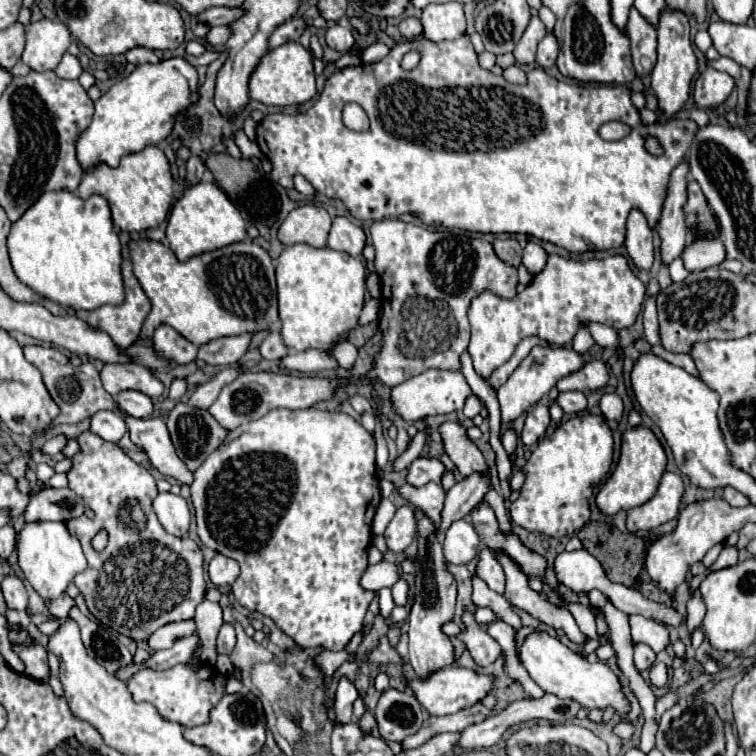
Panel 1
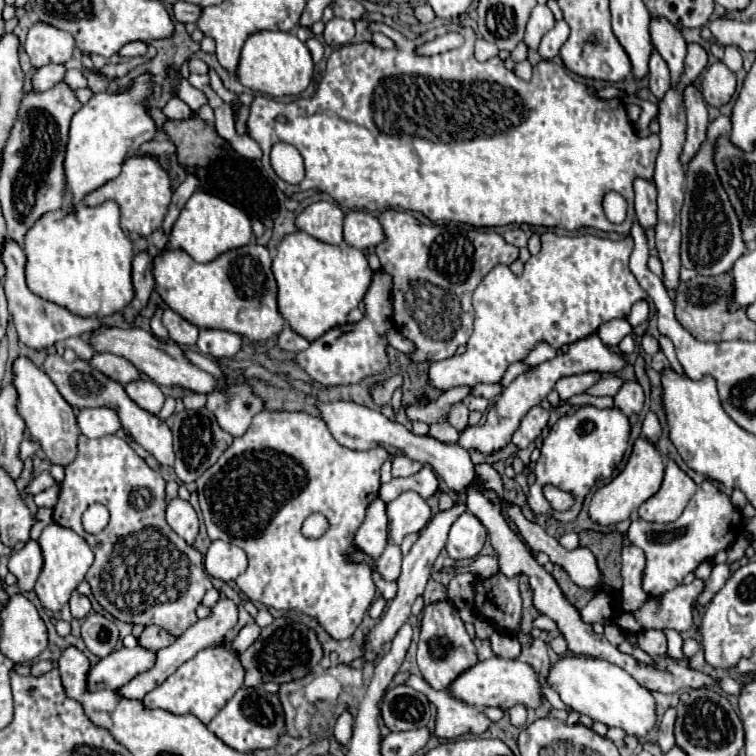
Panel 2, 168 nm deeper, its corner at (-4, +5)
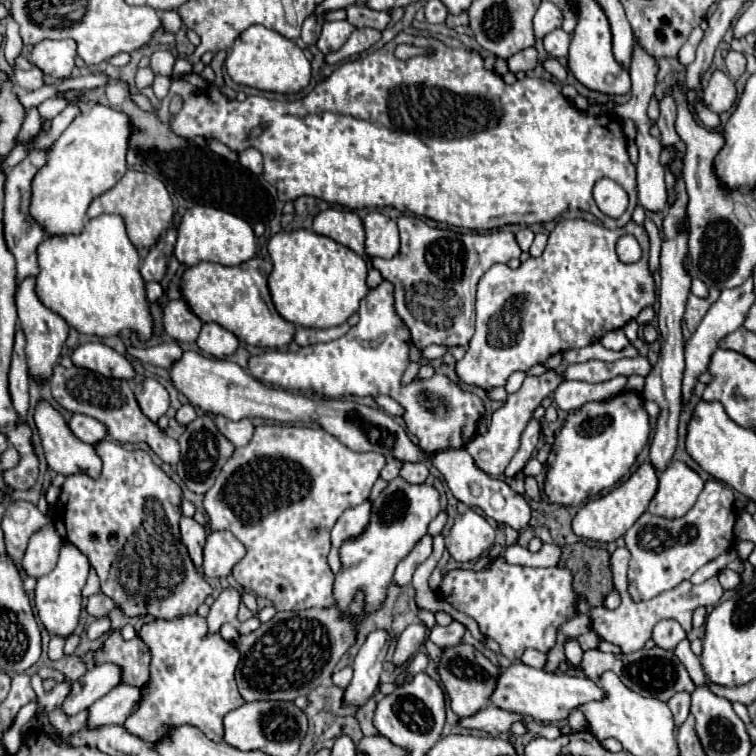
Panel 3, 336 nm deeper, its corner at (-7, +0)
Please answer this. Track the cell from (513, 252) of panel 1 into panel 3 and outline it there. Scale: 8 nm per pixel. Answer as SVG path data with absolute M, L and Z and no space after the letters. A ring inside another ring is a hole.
M521 228L521 230L515 234L515 238L517 238L519 248L521 248L523 252L527 252L529 246L531 246L531 242L533 242L533 230L529 230L529 228Z

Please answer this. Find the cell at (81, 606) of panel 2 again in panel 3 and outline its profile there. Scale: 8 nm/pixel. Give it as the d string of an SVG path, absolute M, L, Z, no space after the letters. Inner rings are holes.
M101 592L95 594L95 596L89 596L89 598L87 598L87 606L85 606L87 614L89 614L89 616L95 616L95 618L107 616L109 610L113 610L113 608L115 608L113 600L107 598L107 596L103 596Z

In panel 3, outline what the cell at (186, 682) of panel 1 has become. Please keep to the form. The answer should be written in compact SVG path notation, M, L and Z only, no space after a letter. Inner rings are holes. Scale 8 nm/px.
M197 614L175 620L153 620L143 626L139 636L155 658L151 662L147 694L137 712L125 720L123 728L145 742L155 742L165 724L193 724L209 740L221 742L223 716L243 704L235 684L239 650L219 634L207 636L207 622Z

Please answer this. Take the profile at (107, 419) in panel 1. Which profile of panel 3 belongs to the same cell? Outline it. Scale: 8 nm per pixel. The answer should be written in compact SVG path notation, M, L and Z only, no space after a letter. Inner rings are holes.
M73 414L73 418L69 420L69 428L79 440L87 444L97 444L107 436L107 428L103 428L99 420L85 414Z

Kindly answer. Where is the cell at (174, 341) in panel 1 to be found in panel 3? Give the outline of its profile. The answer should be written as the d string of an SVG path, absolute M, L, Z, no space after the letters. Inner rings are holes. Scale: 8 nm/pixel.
M175 300L163 308L163 326L173 340L195 342L203 322L189 310L185 300Z

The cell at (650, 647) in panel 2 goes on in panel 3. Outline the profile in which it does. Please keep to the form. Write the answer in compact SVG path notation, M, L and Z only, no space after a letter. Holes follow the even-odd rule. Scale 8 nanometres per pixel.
M661 620L653 628L655 646L663 650L675 650L675 646L685 638L685 630L675 620Z

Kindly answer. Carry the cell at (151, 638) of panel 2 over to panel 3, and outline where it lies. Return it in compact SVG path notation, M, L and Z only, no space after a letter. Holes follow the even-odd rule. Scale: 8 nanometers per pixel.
M111 632L111 636L105 640L103 650L97 652L97 664L101 662L113 662L123 668L123 684L141 686L149 680L149 664L151 664L151 652L139 636L135 636L131 642L125 642L121 638L121 632Z

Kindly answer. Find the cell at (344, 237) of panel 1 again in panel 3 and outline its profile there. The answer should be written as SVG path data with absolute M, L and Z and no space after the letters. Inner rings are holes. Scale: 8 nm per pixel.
M369 212L363 218L365 228L365 252L367 256L381 256L393 258L399 252L399 232L395 220L379 214Z

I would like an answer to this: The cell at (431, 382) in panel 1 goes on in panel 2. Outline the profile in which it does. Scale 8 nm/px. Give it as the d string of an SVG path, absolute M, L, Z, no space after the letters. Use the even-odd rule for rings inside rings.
M552 231L542 233L542 249L538 255L532 255L524 263L524 273L514 275L508 265L496 265L476 287L472 295L472 305L476 311L474 319L474 333L468 339L466 353L452 355L448 359L436 361L430 367L430 381L440 391L448 391L460 385L476 385L476 383L498 383L506 369L516 363L524 361L528 353L538 343L548 343L554 349L562 345L570 345L580 341L588 335L594 335L602 323L608 323L616 317L628 317L632 305L640 299L646 299L644 289L636 283L628 267L630 253L634 249L632 237L624 237L620 241L602 239L596 235L556 235Z

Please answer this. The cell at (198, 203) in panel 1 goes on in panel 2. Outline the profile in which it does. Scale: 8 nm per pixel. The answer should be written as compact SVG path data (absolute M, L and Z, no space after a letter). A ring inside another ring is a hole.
M196 191L188 199L184 209L180 211L180 217L172 227L168 243L172 249L186 251L192 259L196 259L200 263L208 263L226 251L248 245L250 239L252 239L252 227L250 227L250 219L246 217L244 211L240 211L238 207L234 207L214 195Z

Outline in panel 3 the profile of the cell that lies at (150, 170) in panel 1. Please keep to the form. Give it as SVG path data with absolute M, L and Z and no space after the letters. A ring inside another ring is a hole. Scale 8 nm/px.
M127 170L127 174L111 188L107 190L105 194L101 194L99 198L95 198L87 210L87 216L89 218L95 218L95 216L101 216L101 214L119 214L123 216L125 224L127 224L127 234L129 234L129 240L135 244L135 246L153 246L161 232L167 230L171 218L173 218L173 202L171 202L171 196L165 188L165 184L147 174L147 172L137 172L137 170Z

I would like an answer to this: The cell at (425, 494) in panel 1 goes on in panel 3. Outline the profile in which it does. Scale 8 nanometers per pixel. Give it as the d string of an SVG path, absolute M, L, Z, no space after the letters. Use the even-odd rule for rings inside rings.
M405 462L403 464L403 468L401 468L401 478L403 480L407 480L409 484L423 484L425 480L427 480L427 476L429 476L429 470L427 470L427 466L425 464L409 464L409 462Z

